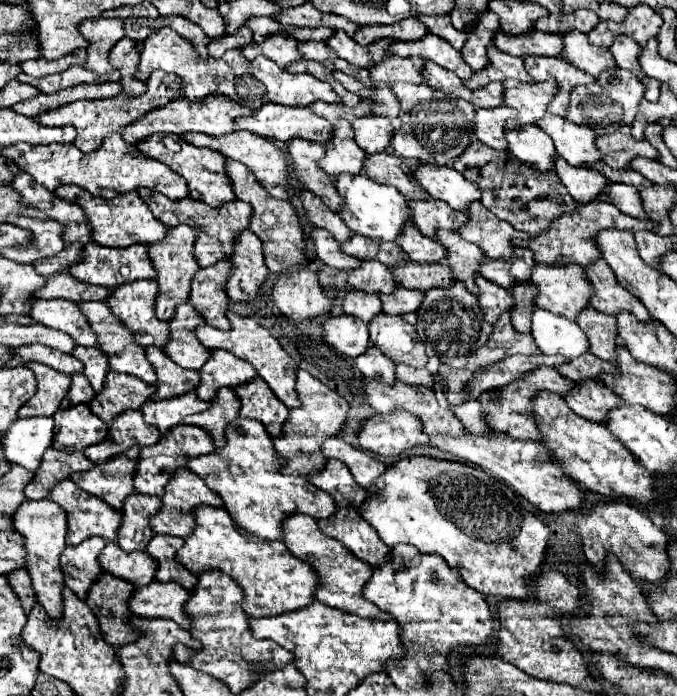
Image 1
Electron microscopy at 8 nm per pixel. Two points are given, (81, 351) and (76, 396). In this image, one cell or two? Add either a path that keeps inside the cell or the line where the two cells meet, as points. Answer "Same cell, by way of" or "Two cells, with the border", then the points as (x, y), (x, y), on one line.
Two cells, with the border (83, 374), (86, 375), (86, 378), (90, 381), (90, 384), (93, 386), (93, 389), (97, 393)

